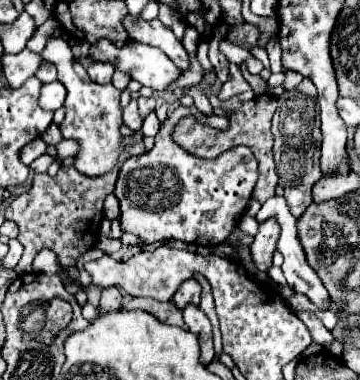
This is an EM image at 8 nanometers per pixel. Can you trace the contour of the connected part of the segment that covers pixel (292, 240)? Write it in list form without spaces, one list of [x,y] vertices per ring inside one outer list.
[[[272,196],[270,200],[266,200],[266,202],[262,204],[260,212],[256,214],[256,220],[258,220],[258,222],[262,222],[262,220],[268,220],[270,216],[274,216],[274,218],[278,220],[280,228],[282,228],[282,232],[280,232],[280,240],[278,240],[278,250],[284,254],[282,272],[284,272],[284,276],[286,276],[286,280],[288,280],[288,286],[290,286],[290,288],[294,288],[294,290],[298,290],[298,292],[302,292],[302,294],[306,294],[306,296],[308,296],[308,298],[310,298],[318,308],[326,310],[326,308],[328,308],[328,306],[326,306],[328,292],[326,292],[326,288],[324,288],[322,280],[316,276],[316,272],[310,268],[310,264],[308,264],[308,260],[306,260],[306,252],[304,252],[304,248],[302,248],[302,244],[300,244],[300,240],[298,240],[296,218],[290,214],[288,204],[286,204],[286,200],[284,200],[282,196]]]

